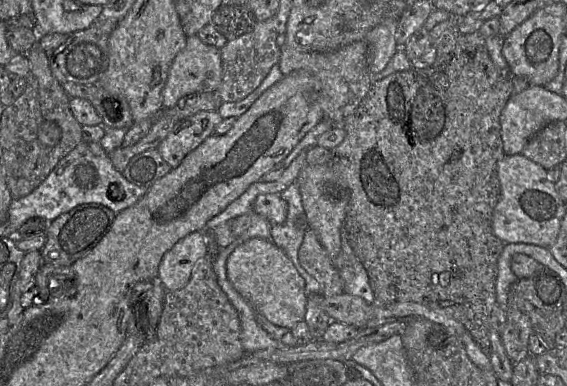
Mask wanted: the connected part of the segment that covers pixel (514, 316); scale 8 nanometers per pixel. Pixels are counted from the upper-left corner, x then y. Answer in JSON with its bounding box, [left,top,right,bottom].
[501,308,533,363]

